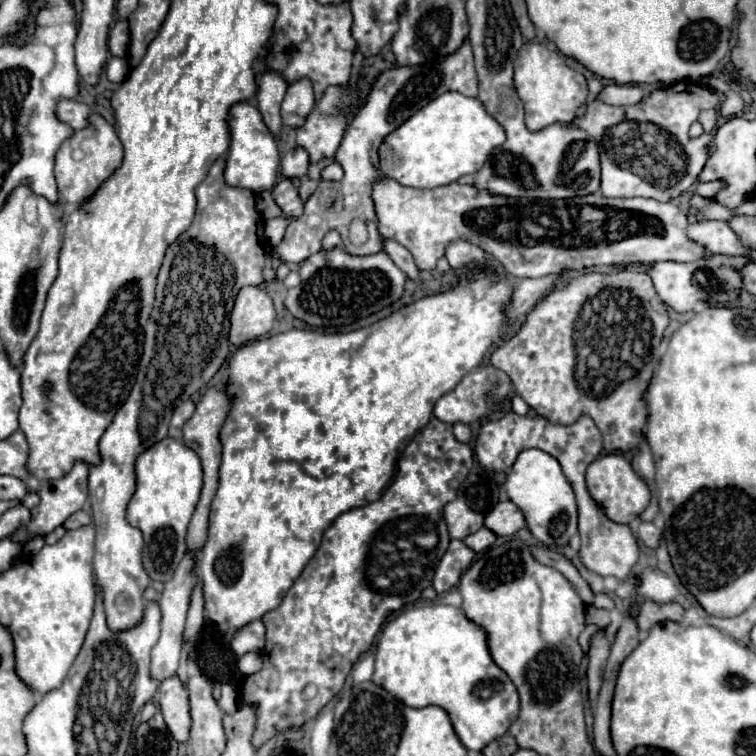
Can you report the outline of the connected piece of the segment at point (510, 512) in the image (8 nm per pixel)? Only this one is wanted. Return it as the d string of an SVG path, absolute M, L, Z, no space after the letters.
M505 500L495 504L495 508L487 514L485 526L497 536L511 536L525 526L525 518L511 500Z

